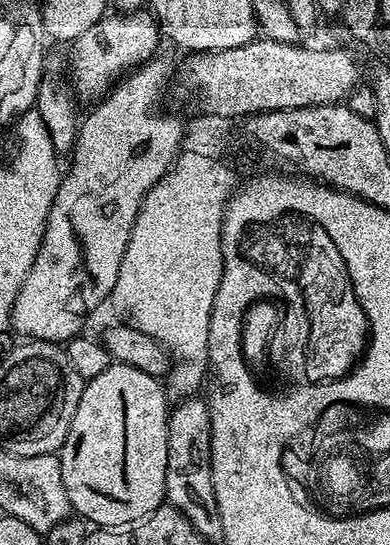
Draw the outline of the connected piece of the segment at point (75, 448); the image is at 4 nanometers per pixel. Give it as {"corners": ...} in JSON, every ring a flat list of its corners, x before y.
{"corners":[[113,362,105,374,84,383,77,414,73,414,69,434,57,455,65,494,88,525,134,526,164,503,167,400,168,393,156,377,128,364]]}

